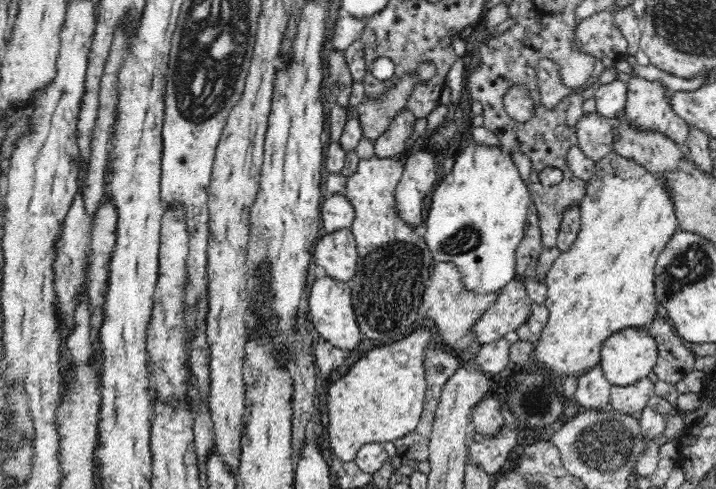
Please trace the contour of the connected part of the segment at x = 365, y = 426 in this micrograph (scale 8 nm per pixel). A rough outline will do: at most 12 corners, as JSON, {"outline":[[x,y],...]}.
{"outline":[[412,330],[361,356],[327,392],[342,462],[419,423],[424,350]]}

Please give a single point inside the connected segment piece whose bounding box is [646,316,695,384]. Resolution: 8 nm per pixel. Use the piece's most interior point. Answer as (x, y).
(675, 360)

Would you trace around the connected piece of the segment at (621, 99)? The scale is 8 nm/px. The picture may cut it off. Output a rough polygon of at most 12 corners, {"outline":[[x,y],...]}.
{"outline":[[614,80],[594,92],[596,113],[610,119],[621,114],[628,86]]}

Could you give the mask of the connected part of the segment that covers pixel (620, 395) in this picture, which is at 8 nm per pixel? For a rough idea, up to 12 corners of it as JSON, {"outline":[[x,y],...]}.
{"outline":[[644,377],[628,386],[611,387],[609,406],[637,415],[654,396]]}

